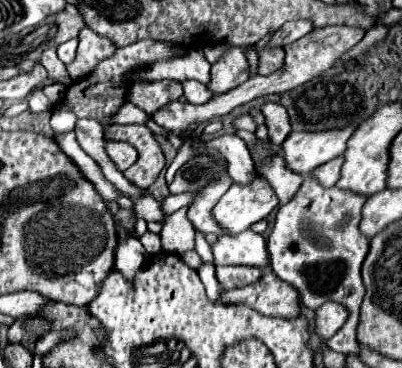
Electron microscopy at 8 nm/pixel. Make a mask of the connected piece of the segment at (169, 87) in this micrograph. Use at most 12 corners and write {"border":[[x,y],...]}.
{"border":[[181,82],[135,84],[129,102],[147,114],[183,96]]}

